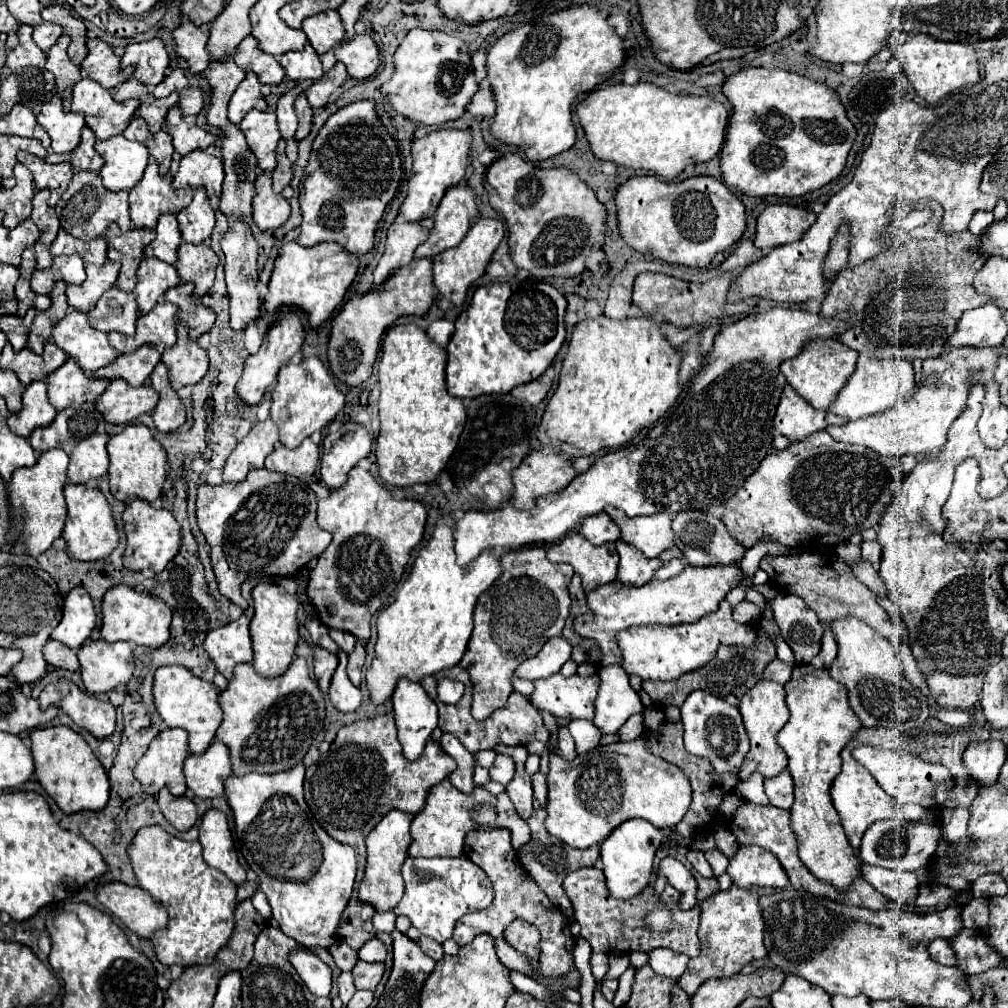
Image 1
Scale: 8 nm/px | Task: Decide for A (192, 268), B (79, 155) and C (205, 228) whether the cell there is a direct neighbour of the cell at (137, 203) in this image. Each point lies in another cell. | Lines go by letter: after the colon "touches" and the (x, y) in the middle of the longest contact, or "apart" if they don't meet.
A: apart
B: apart
C: touches (188, 203)

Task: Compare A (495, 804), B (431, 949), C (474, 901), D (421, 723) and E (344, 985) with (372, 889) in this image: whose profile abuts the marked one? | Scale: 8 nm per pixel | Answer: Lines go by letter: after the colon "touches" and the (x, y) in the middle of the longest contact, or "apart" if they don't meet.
A: touches (410, 836)
B: apart
C: touches (403, 882)
D: apart
E: apart

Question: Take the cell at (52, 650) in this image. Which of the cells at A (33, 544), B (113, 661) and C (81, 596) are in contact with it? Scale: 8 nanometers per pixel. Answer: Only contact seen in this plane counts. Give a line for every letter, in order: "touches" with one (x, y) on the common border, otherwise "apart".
A: apart
B: touches (77, 660)
C: touches (63, 644)

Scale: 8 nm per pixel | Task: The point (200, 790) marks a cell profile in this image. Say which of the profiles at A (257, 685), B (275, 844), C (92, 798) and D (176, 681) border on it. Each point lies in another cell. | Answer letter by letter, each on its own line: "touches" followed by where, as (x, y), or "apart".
A: touches (228, 752)
B: touches (223, 784)
C: apart
D: touches (205, 750)

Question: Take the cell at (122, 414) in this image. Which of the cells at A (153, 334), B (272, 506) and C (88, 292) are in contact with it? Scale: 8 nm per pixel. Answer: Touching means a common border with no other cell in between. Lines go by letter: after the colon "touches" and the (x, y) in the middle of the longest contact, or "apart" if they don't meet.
A: apart
B: apart
C: apart

